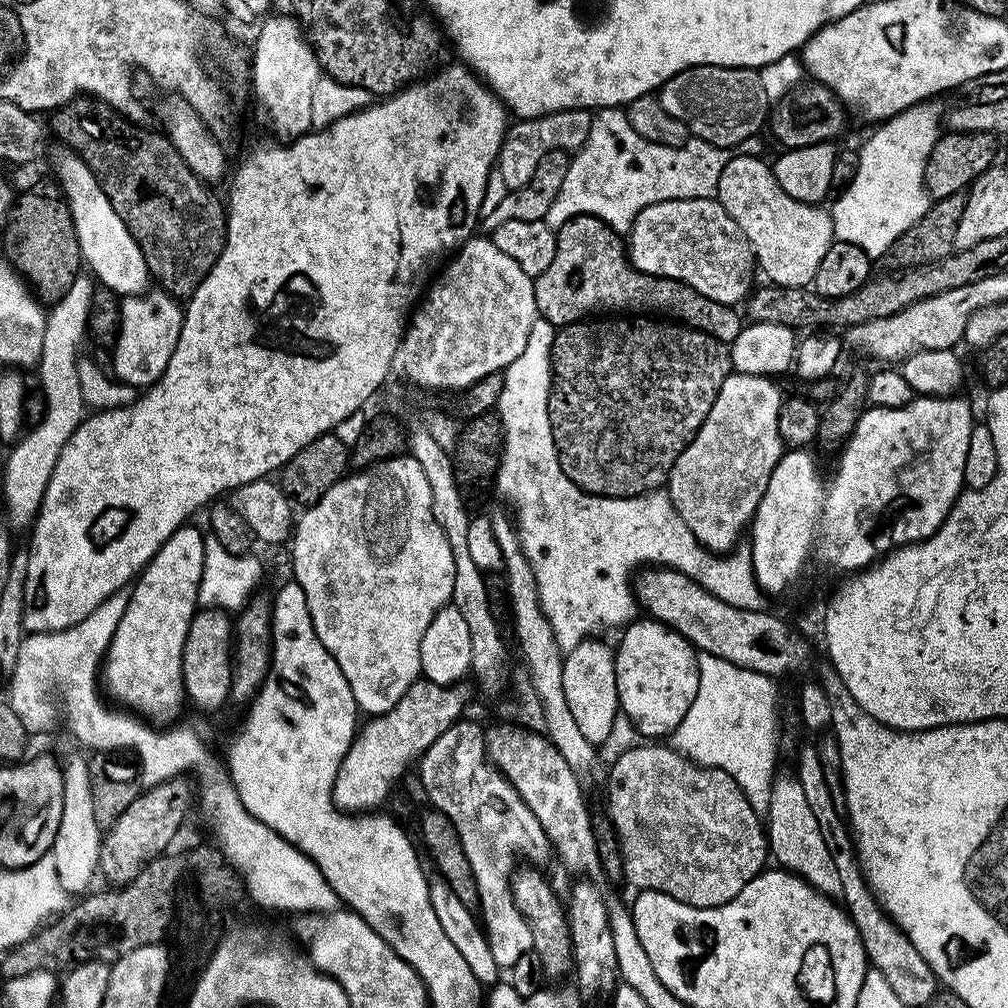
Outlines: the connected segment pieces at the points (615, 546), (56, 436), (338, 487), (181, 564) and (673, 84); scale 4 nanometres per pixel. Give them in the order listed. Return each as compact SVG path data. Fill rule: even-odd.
M537 318L534 326L530 326L530 338L526 342L528 354L514 358L511 366L503 369L504 385L498 415L500 426L504 429L504 442L494 488L512 503L516 511L514 523L520 533L520 545L530 562L530 570L534 570L540 605L554 630L560 649L571 650L584 640L600 634L603 628L620 630L632 623L638 612L634 573L641 566L674 568L730 606L751 612L765 611L766 594L756 585L751 547L737 547L729 556L709 552L696 541L686 522L682 522L667 491L657 490L645 496L615 500L609 496L592 496L589 492L583 492L577 484L570 482L570 478L564 476L552 441L545 396L546 385L552 378L552 357L548 353L552 351L552 339L556 337L557 331L557 325Z
M84 274L77 276L74 285L49 309L50 314L40 332L40 360L36 371L40 376L40 392L44 397L44 418L12 446L14 448L2 472L2 496L6 510L4 520L14 532L27 531L35 523L42 498L45 497L46 486L49 485L50 476L57 465L58 454L69 440L70 434L86 418L77 362L81 355L80 344L86 338L89 304L94 288L91 277Z
M410 454L392 456L389 460L379 460L377 464L372 464L369 468L345 475L343 480L334 482L334 486L330 486L330 490L326 490L326 494L322 494L322 498L318 498L316 504L307 505L301 512L304 513L301 516L299 513L290 537L292 572L296 575L293 576L295 584L302 586L302 590L306 594L306 606L310 606L310 618L314 622L314 630L318 634L322 646L326 646L326 650L334 658L334 662L338 662L346 682L350 682L350 690L356 699L357 709L361 713L368 712L367 714L389 712L398 702L398 698L402 698L402 694L406 694L406 690L410 690L413 682L421 679L422 636L426 634L426 628L430 626L434 614L438 614L438 610L451 601L454 590L454 557L446 534L443 533L442 527L438 526L438 522L434 518L430 482L426 482L426 474L413 456Z
M191 527L174 530L174 534L166 538L166 542L154 554L152 561L136 577L130 588L128 605L118 622L118 630L114 630L114 638L102 661L102 684L106 692L108 687L107 695L117 705L139 714L145 721L156 726L171 725L175 721L172 719L179 714L180 707L185 707L186 704L182 674L183 643L186 642L191 620L198 611L205 538L203 531L199 532Z
M687 68L667 80L658 95L666 114L678 118L695 139L710 142L715 148L735 149L746 138L757 135L770 116L770 101L755 68Z

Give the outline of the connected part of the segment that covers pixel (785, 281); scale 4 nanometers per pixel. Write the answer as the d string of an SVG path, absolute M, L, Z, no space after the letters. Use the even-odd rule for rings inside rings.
M733 155L732 160L726 162L722 170L722 178L718 178L715 199L719 200L726 214L730 214L734 222L738 222L742 234L746 234L750 242L759 271L765 272L772 279L769 281L773 285L781 288L808 288L822 262L822 257L825 256L826 250L830 250L834 242L832 213L819 203L807 204L790 197L775 180L771 167L768 164L764 165L764 162L758 156Z

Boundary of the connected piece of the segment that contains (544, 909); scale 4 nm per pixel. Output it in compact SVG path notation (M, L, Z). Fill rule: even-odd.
M521 867L512 878L512 897L516 909L526 918L532 935L532 951L542 958L545 977L552 982L560 982L564 975L573 971L572 939L565 903L552 889L551 879L543 876L536 868ZM521 871L521 872L520 872Z

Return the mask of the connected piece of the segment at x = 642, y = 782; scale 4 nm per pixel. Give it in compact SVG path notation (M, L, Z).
M644 742L641 748L628 748L617 758L606 772L606 789L608 788L608 812L612 815L612 824L616 827L616 836L620 839L620 852L624 855L624 876L633 884L636 890L651 890L665 892L670 898L678 898L678 902L686 902L695 908L713 908L722 906L733 900L759 872L765 871L764 859L769 859L768 838L765 825L762 823L761 813L755 812L748 801L748 793L730 778L720 768L703 768L693 760L683 756L671 746L665 746L660 742Z

